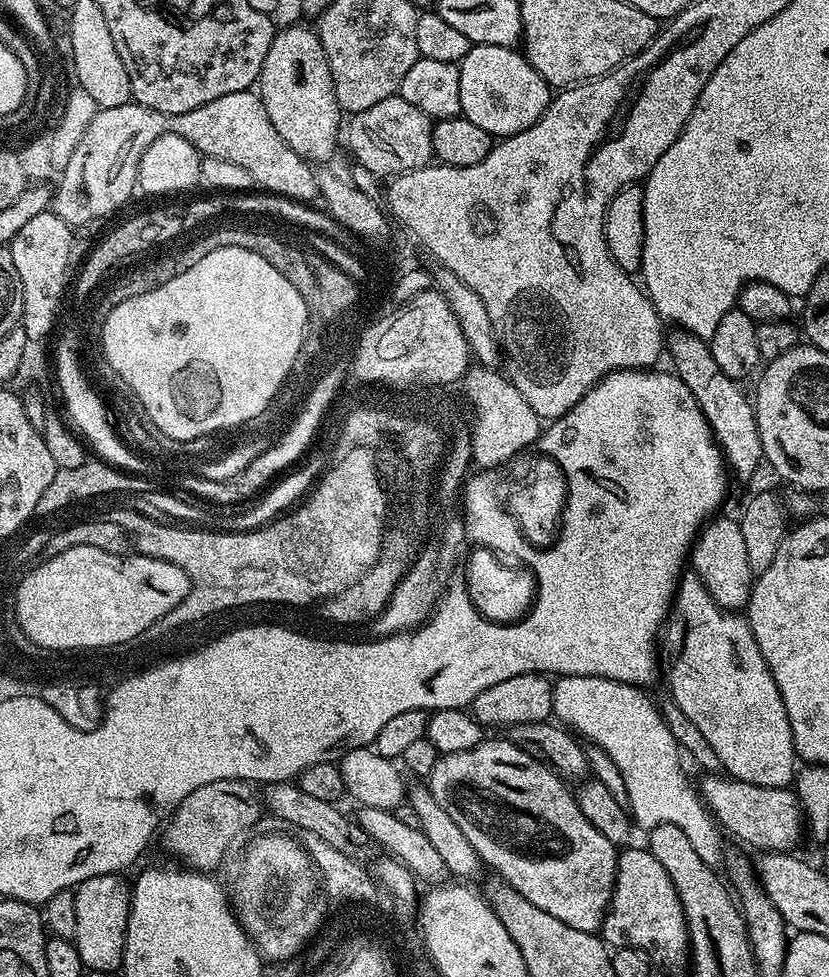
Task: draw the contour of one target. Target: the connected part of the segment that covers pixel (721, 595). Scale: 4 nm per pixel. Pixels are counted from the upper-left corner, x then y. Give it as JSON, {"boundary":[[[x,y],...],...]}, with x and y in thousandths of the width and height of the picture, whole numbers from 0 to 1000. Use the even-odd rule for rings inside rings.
{"boundary":[[[875,526],[865,527],[844,542],[832,566],[832,581],[840,591],[856,604],[856,612],[866,620],[879,624],[901,623],[907,607],[910,586],[905,583],[905,570],[900,567],[900,555],[895,551],[891,531],[883,532]]]}

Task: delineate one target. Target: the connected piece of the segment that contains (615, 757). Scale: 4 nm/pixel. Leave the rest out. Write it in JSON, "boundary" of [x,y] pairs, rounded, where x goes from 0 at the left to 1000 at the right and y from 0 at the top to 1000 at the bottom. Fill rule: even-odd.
{"boundary":[[[677,692],[666,701],[666,727],[680,745],[698,751],[741,780],[755,802],[756,828],[768,849],[784,850],[800,843],[818,845],[842,878],[867,889],[876,880],[871,849],[849,826],[846,812],[835,808],[820,779],[820,760],[808,751],[800,730],[777,708],[780,707],[776,703],[736,694]]]}

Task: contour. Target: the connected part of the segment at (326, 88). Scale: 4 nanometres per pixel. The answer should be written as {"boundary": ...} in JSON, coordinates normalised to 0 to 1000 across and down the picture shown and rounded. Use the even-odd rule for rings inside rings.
{"boundary":[[[352,25],[349,29],[339,28],[334,32],[314,69],[311,93],[318,102],[321,117],[326,117],[326,125],[331,125],[331,133],[340,137],[340,145],[345,145],[350,154],[355,154],[373,166],[396,164],[404,158],[405,142],[409,139],[411,142],[413,139],[413,114],[404,96],[404,86],[399,80],[398,68],[394,66],[393,53],[380,28],[366,29],[362,25]]]}

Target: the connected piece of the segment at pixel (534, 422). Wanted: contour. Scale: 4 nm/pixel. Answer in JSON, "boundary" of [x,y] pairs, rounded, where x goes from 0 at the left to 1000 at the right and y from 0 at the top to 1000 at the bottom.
{"boundary":[[[583,375],[566,376],[560,382],[557,395],[560,409],[574,425],[567,430],[569,470],[580,480],[590,481],[607,476],[619,470],[621,463],[631,464],[650,451],[654,441],[653,426],[638,416],[634,407],[630,407],[630,403],[625,403],[625,399],[607,380]]]}

